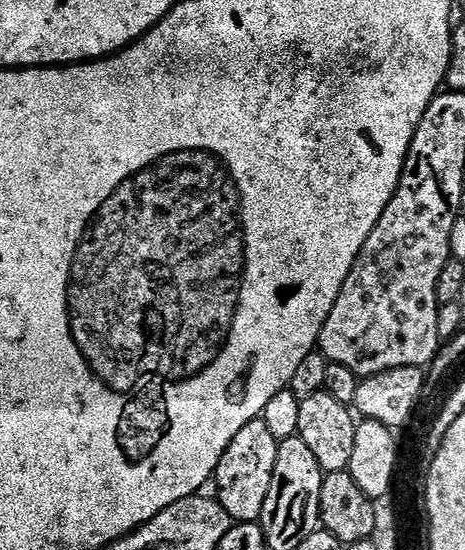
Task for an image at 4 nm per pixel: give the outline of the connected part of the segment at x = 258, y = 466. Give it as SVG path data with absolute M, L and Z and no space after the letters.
M263 419L246 423L238 435L226 447L220 460L220 466L214 474L215 496L220 506L232 516L236 523L256 523L262 515L262 507L266 503L266 495L270 491L270 483L274 475L274 463L278 459L278 443L274 435L266 428Z

